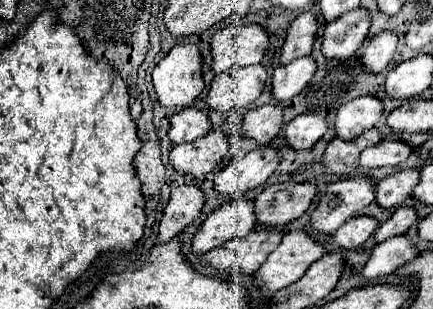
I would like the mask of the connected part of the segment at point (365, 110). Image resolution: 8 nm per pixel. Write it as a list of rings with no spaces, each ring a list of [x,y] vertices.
[[[371,95],[353,99],[339,107],[333,125],[335,135],[345,141],[353,141],[355,137],[373,129],[375,123],[381,119],[381,113],[383,113],[383,103]]]

